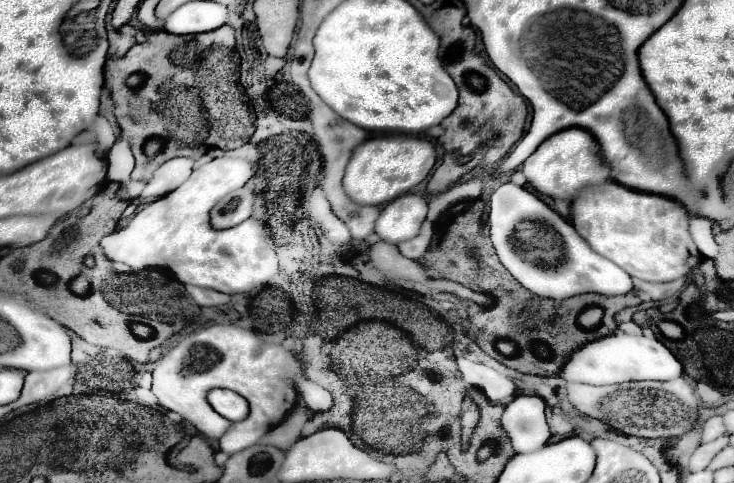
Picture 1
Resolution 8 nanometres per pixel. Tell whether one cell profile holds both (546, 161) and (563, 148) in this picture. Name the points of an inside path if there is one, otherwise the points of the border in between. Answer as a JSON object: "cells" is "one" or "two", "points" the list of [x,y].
{"cells":"one","points":[[545,159]]}

